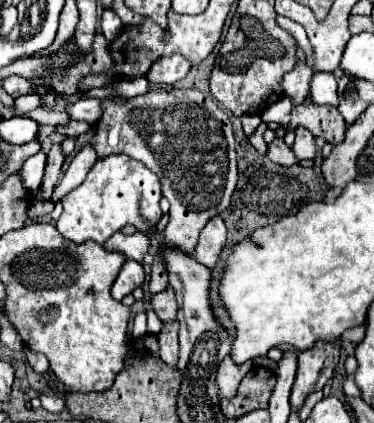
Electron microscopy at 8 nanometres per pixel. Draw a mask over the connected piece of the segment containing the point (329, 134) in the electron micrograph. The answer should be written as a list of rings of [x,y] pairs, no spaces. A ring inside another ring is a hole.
[[[314,102],[292,108],[290,128],[294,130],[298,126],[308,128],[316,138],[322,136],[332,146],[340,144],[346,132],[346,122],[334,106],[314,106]]]

